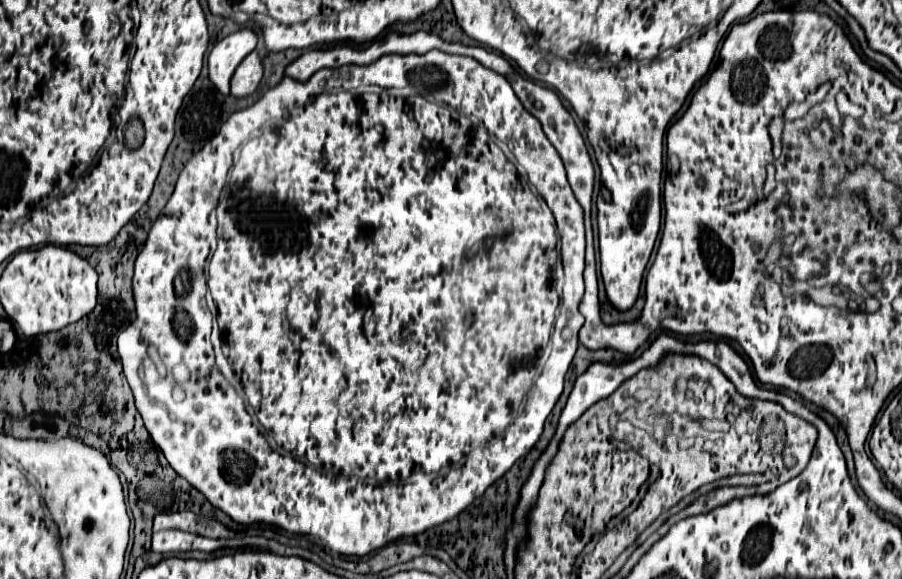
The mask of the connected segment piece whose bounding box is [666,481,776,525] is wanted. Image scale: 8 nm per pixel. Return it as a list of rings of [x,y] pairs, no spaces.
[[[768,481],[768,483],[762,483],[762,485],[752,485],[752,487],[744,487],[744,485],[736,485],[736,487],[718,487],[718,489],[712,489],[710,493],[706,495],[700,495],[692,505],[688,505],[686,509],[678,511],[676,515],[672,515],[666,523],[668,525],[676,525],[680,519],[686,519],[690,515],[698,515],[698,513],[706,513],[706,511],[712,511],[714,507],[718,505],[724,505],[728,503],[730,499],[742,499],[746,495],[766,495],[770,493],[776,485],[772,485],[774,481]]]

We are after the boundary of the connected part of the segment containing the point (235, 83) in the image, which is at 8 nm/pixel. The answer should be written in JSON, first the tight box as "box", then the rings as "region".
{"box":[232,51,264,97],"region":[[[252,51],[252,55],[248,55],[248,59],[244,59],[244,63],[240,63],[240,67],[236,69],[236,75],[232,77],[232,95],[246,97],[246,95],[254,93],[260,85],[262,75],[264,75],[262,59],[256,51]]]}

